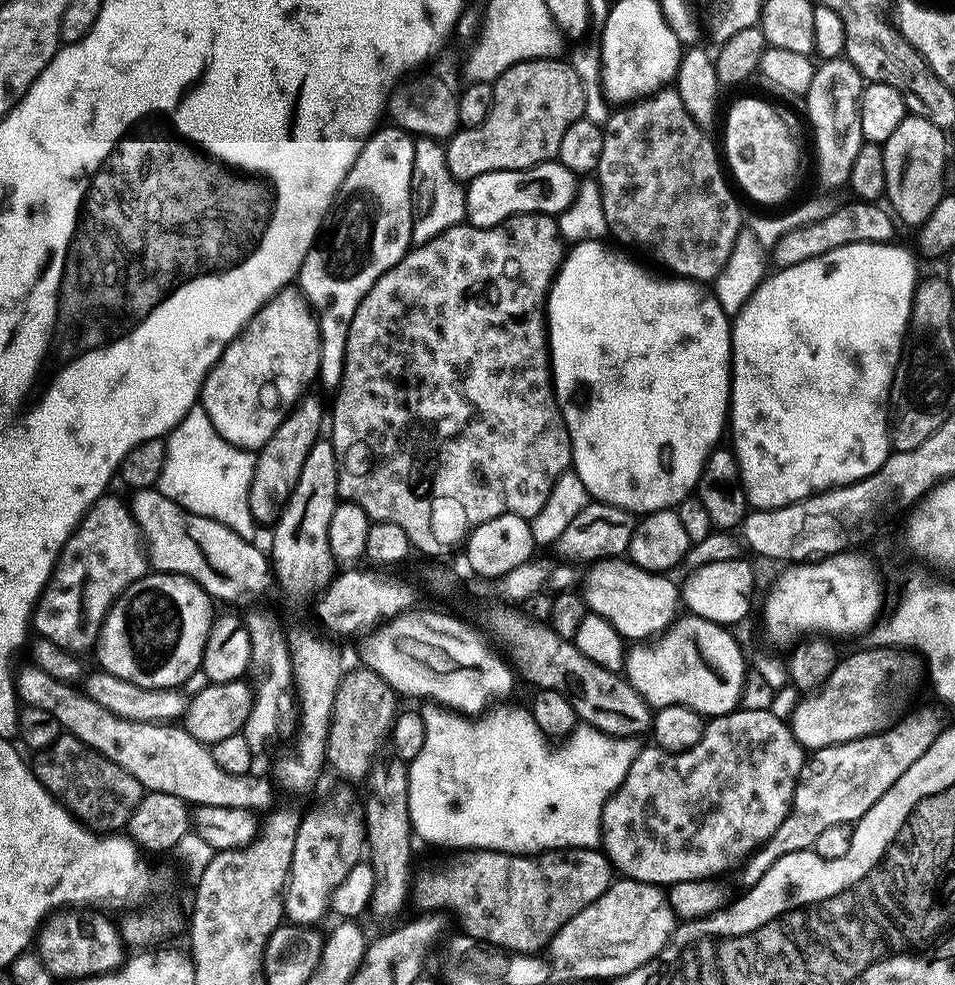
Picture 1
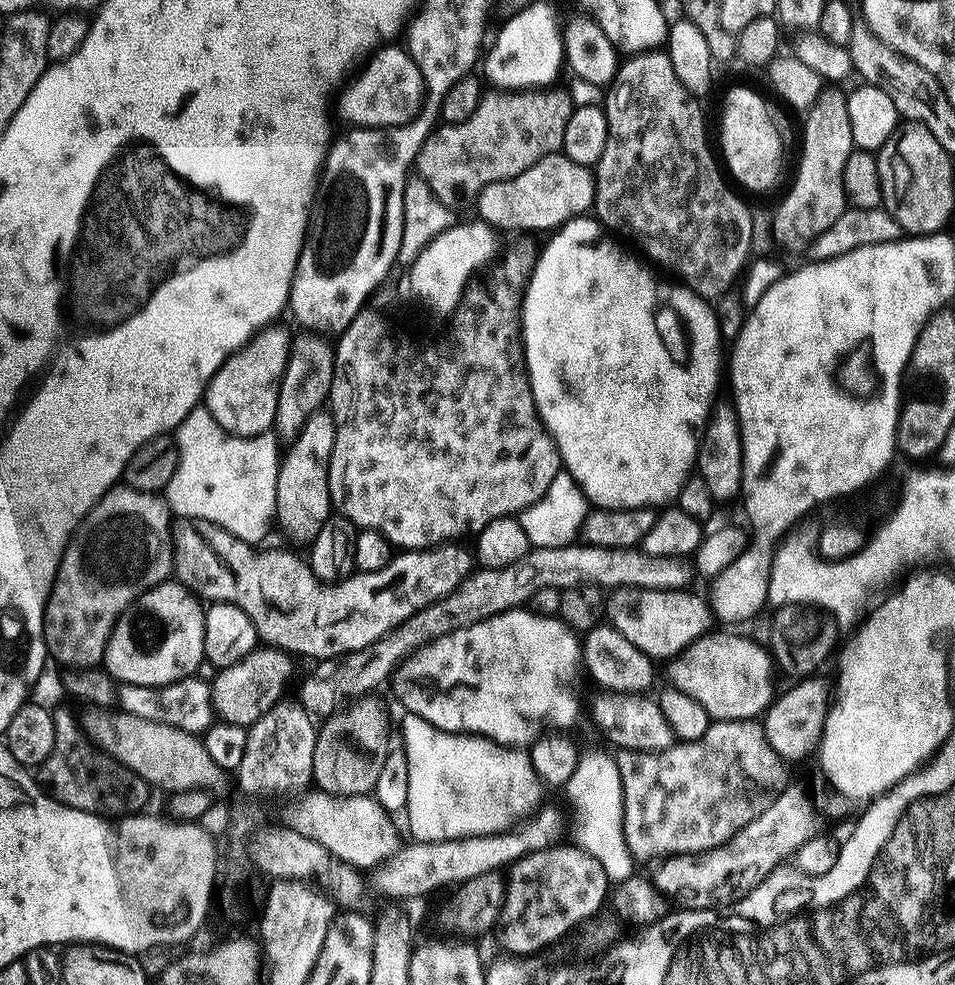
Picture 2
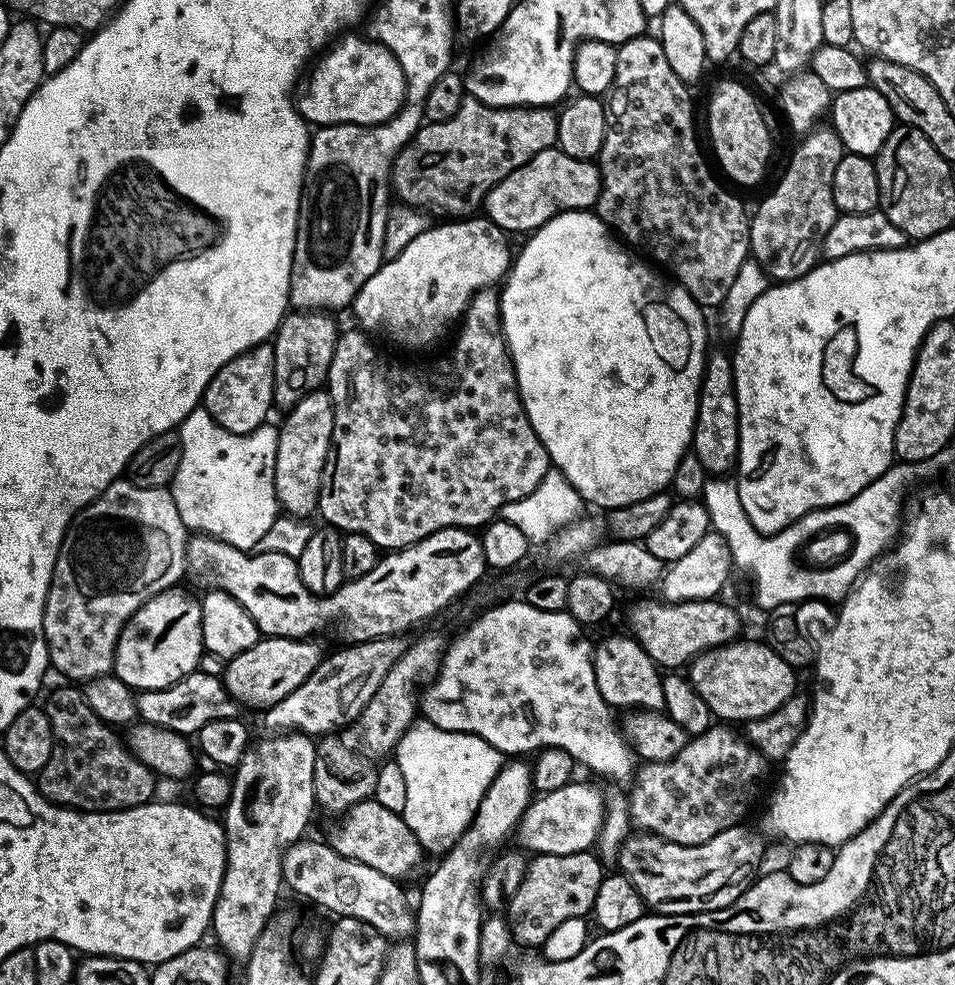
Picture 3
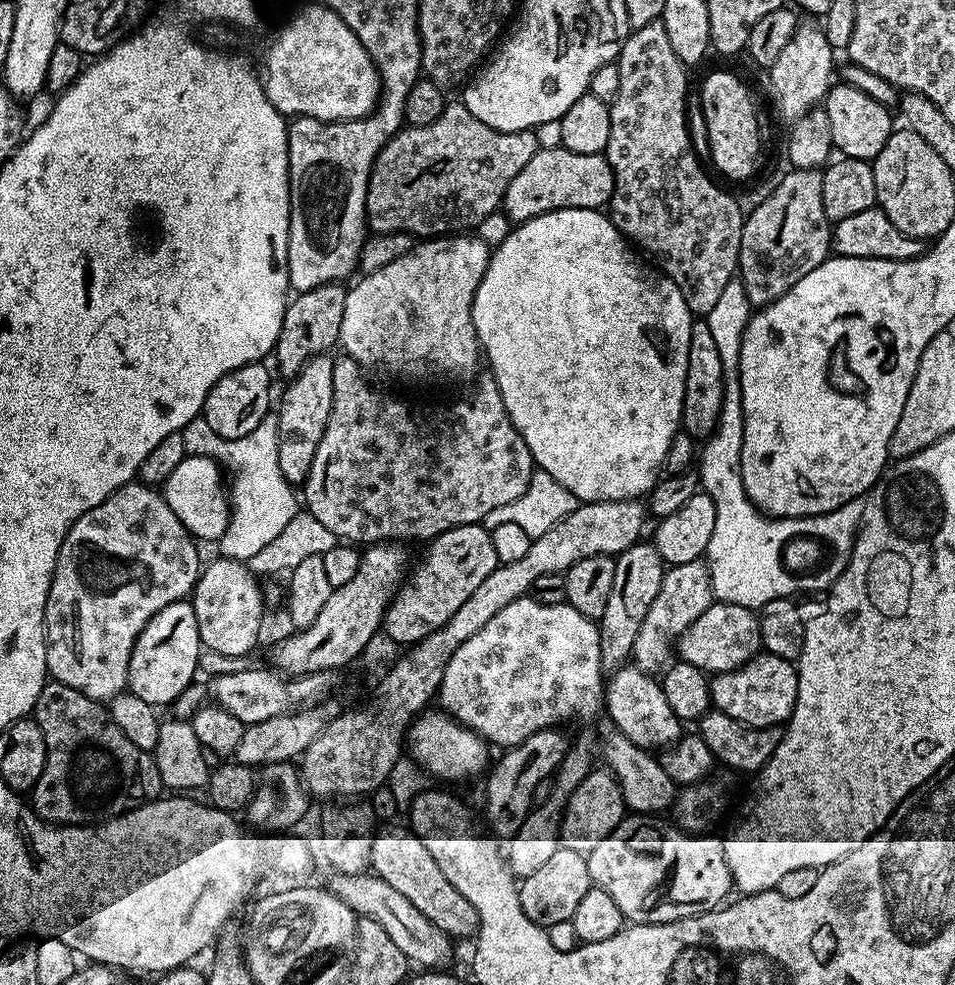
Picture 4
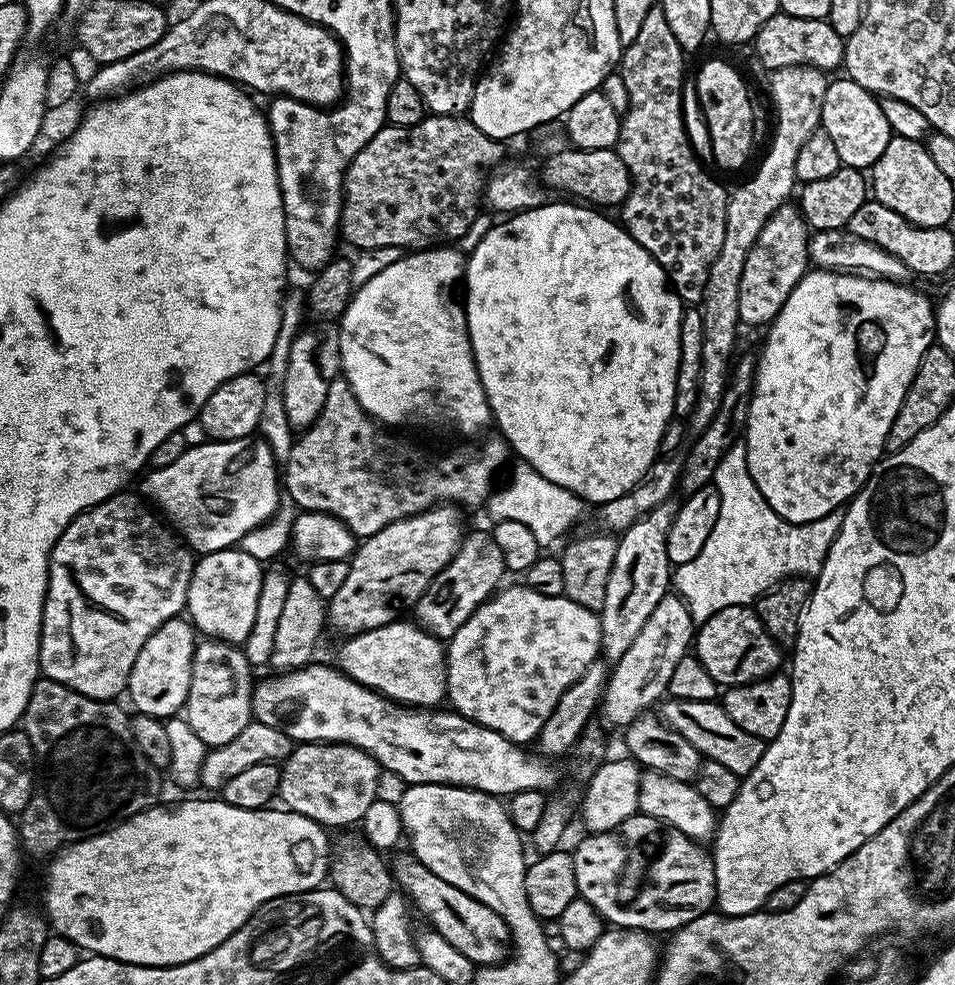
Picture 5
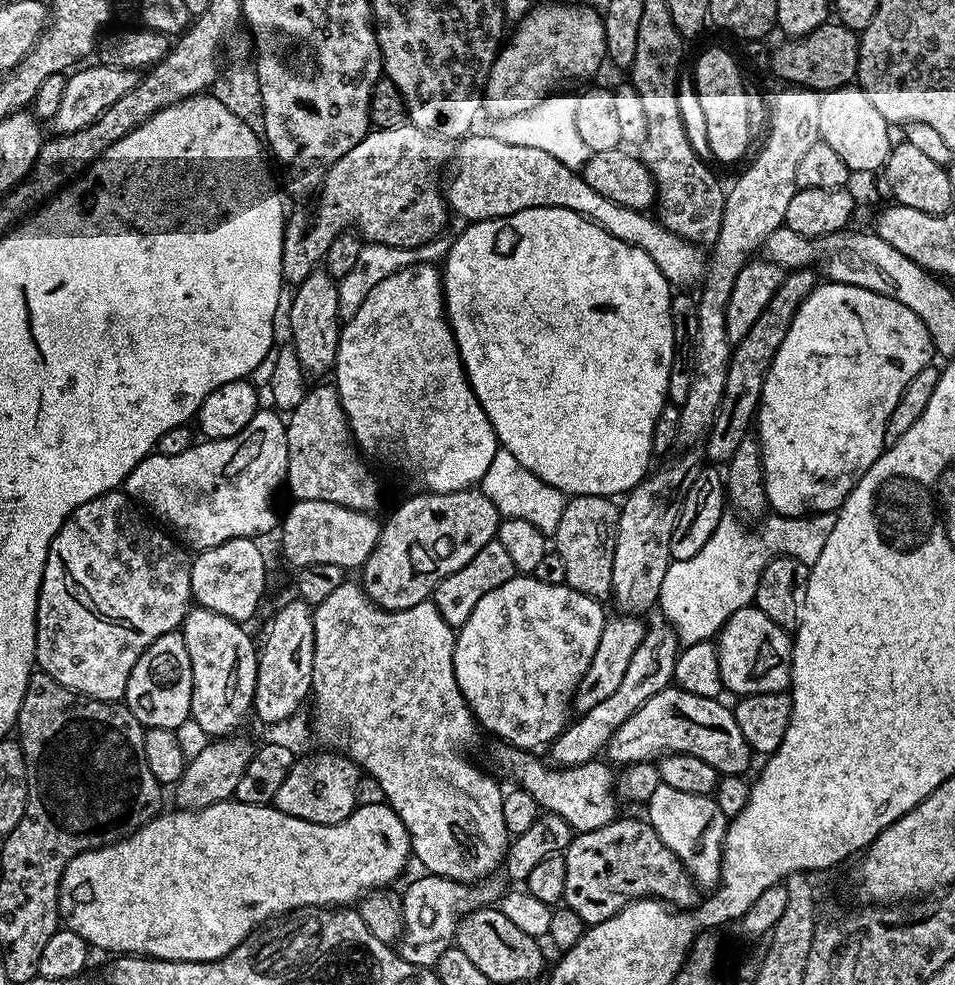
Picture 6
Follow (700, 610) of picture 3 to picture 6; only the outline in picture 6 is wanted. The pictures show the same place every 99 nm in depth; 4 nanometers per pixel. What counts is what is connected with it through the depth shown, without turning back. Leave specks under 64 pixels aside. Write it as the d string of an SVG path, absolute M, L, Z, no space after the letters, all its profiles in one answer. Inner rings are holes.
M749 606L734 610L714 640L718 650L718 667L722 670L722 682L737 697L771 692L788 692L792 683L793 637L778 626L762 610Z

